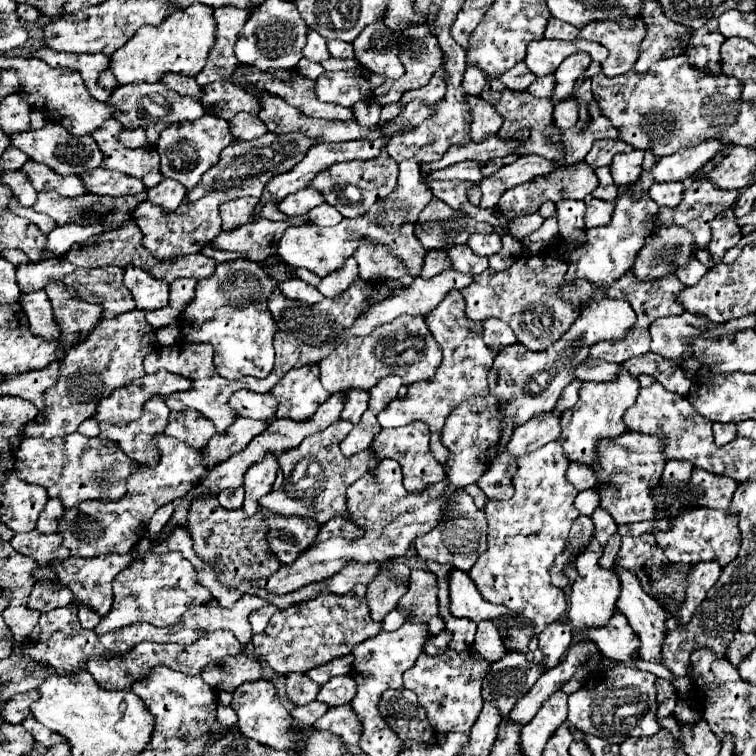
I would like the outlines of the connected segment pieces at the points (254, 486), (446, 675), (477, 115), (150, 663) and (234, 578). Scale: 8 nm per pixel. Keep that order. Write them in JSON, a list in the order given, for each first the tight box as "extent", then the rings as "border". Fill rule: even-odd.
[{"extent":[243,454,279,516],"border":[[[267,454],[263,462],[257,462],[257,464],[253,464],[247,470],[245,484],[243,484],[243,488],[245,488],[245,504],[243,504],[243,510],[249,516],[253,516],[257,512],[259,498],[271,492],[277,470],[279,470],[277,458],[273,458],[271,454]]]},{"extent":[405,648,489,732],"border":[[[473,648],[465,652],[449,650],[439,656],[421,654],[411,670],[405,672],[405,688],[413,690],[419,696],[421,706],[427,712],[427,720],[433,730],[439,732],[469,732],[477,722],[477,716],[483,708],[481,684],[489,674],[489,662]]]},{"extent":[469,96,503,140],"border":[[[469,96],[469,106],[473,112],[471,138],[485,140],[485,136],[495,136],[503,124],[499,112],[479,96]]]},{"extent":[87,630,243,690],"border":[[[217,630],[211,634],[201,636],[195,644],[191,646],[181,646],[181,644],[155,644],[155,642],[141,642],[137,648],[133,648],[129,654],[125,656],[117,656],[113,660],[91,659],[87,662],[87,671],[99,684],[99,688],[105,690],[129,690],[133,686],[133,682],[137,682],[139,678],[149,676],[149,672],[155,666],[167,666],[171,670],[177,672],[185,672],[185,674],[193,674],[199,676],[203,672],[203,668],[213,662],[213,660],[221,660],[225,656],[237,656],[243,652],[243,646],[237,642],[237,638],[227,632],[227,630]]]},{"extent":[187,496,281,586],"border":[[[209,496],[193,502],[187,530],[195,542],[195,552],[205,562],[217,564],[221,584],[237,586],[247,578],[269,578],[281,568],[281,562],[273,556],[273,552],[269,552],[269,526],[265,524],[265,516],[261,512],[257,512],[253,518],[247,518],[243,510],[225,510],[219,506],[215,496]]]}]

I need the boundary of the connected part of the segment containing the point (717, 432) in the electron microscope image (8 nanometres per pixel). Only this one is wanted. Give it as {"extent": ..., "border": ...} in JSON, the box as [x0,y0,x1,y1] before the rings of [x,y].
{"extent":[713,422,737,446],"border":[[[715,422],[713,424],[713,436],[715,436],[715,444],[717,446],[725,446],[725,444],[729,444],[737,436],[737,428],[735,428],[735,424]]]}

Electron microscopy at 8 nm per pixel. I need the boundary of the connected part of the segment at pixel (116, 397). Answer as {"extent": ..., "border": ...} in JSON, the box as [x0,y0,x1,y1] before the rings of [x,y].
{"extent":[95,370,191,424],"border":[[[159,370],[157,374],[145,374],[141,380],[135,380],[133,384],[119,388],[111,396],[103,398],[97,404],[95,420],[97,422],[111,422],[111,424],[127,424],[137,420],[141,416],[141,408],[145,406],[145,400],[151,400],[153,396],[169,396],[173,392],[187,390],[191,380],[185,380],[183,376],[171,374],[167,370]]]}

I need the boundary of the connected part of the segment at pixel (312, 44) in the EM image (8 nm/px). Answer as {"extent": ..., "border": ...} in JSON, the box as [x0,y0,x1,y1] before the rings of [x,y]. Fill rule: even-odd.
{"extent":[303,30,329,62],"border":[[[309,30],[309,34],[307,34],[307,46],[303,48],[303,56],[309,58],[309,60],[315,60],[315,62],[327,60],[329,58],[327,40],[321,38],[321,36],[317,36],[317,32]]]}

